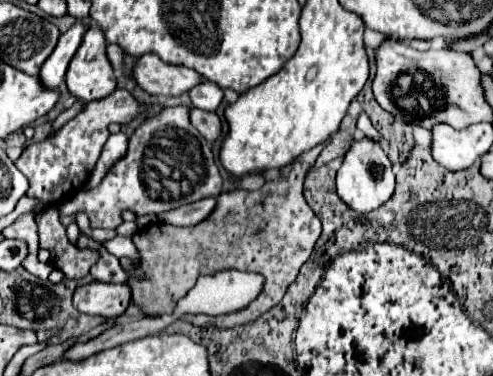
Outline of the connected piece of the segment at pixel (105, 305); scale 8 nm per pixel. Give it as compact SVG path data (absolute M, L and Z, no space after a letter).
M91 282L87 286L79 286L73 296L73 306L79 312L103 318L121 316L129 304L131 304L131 290L127 284Z

